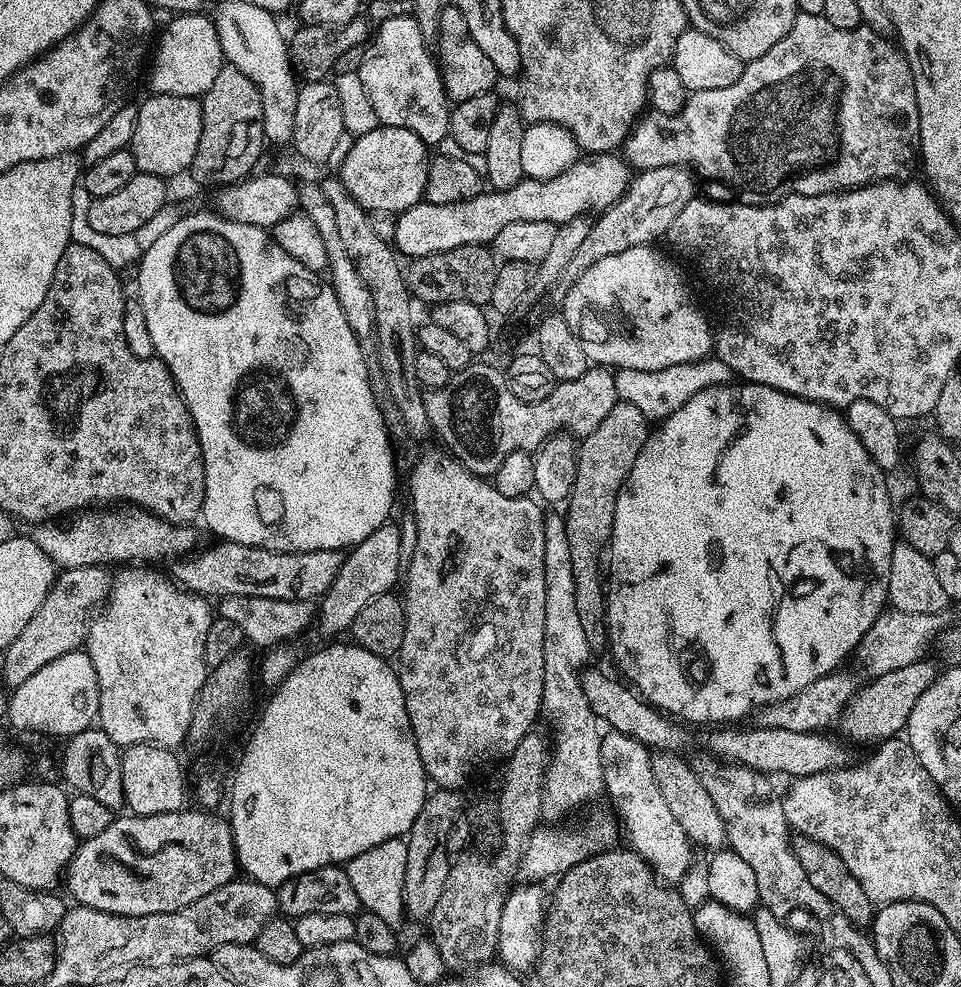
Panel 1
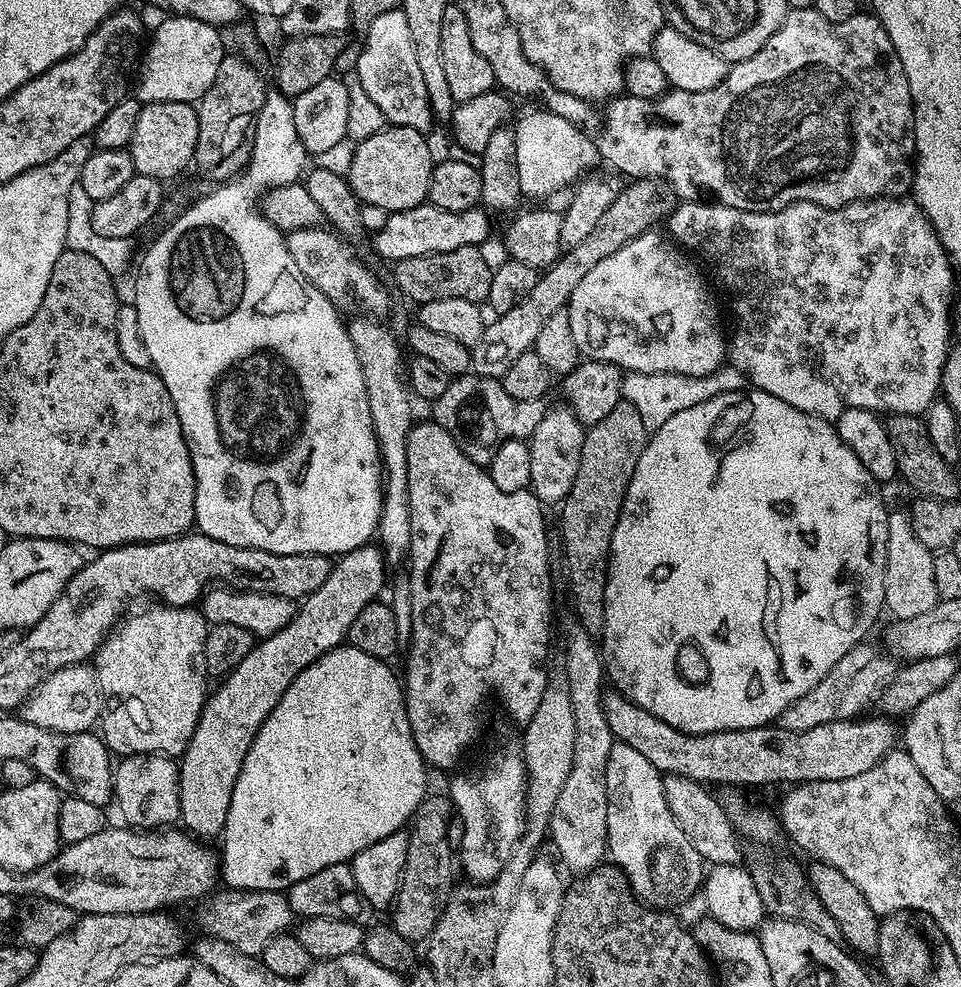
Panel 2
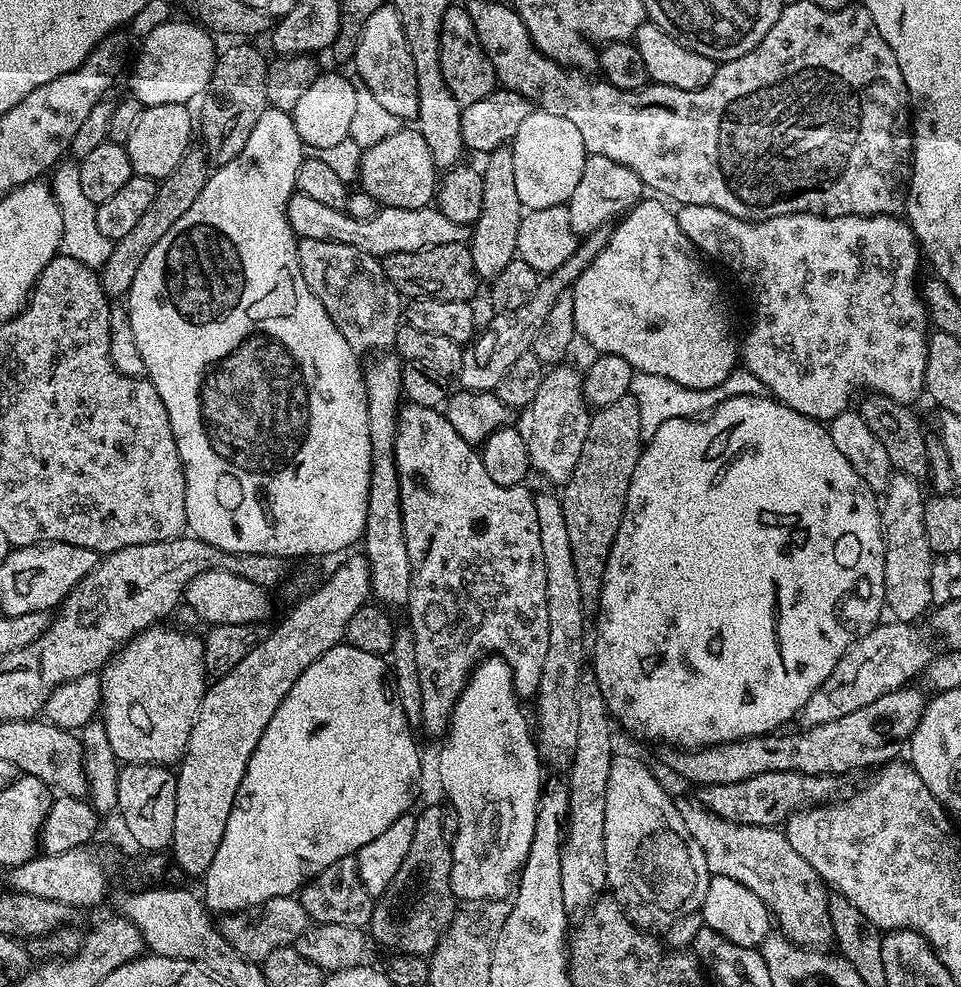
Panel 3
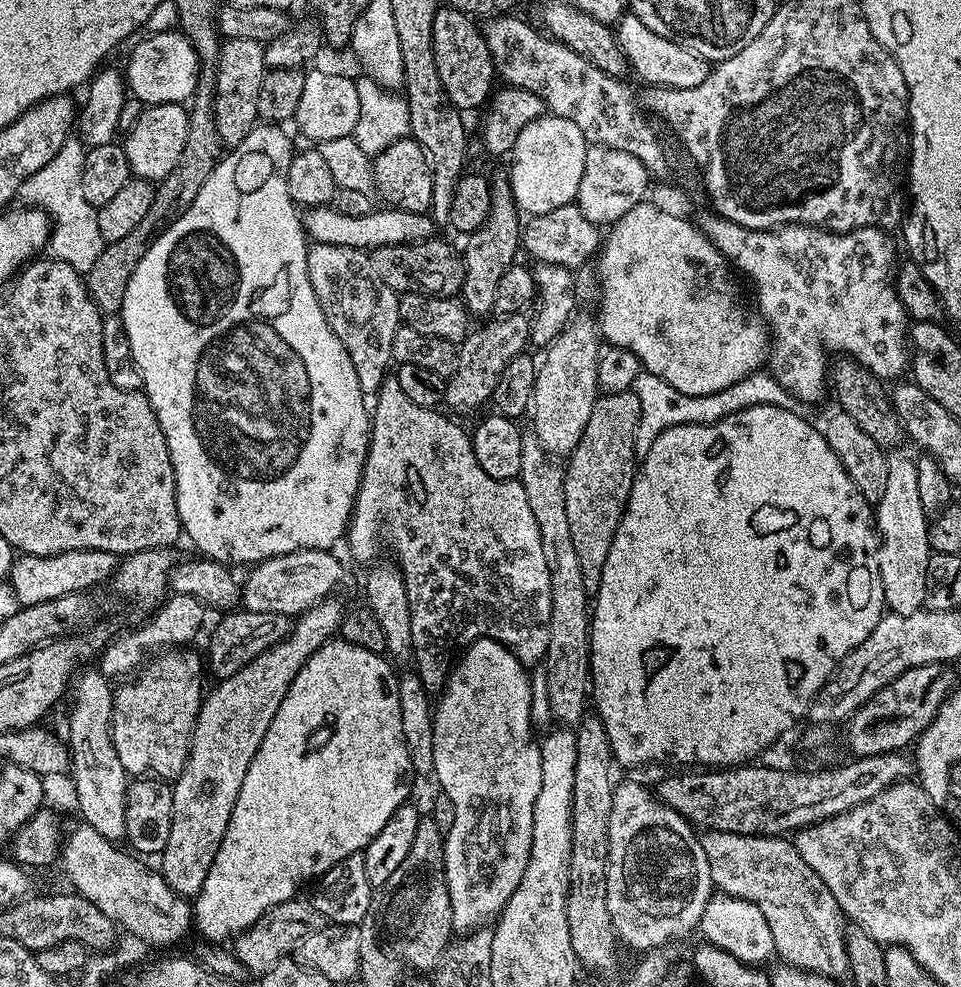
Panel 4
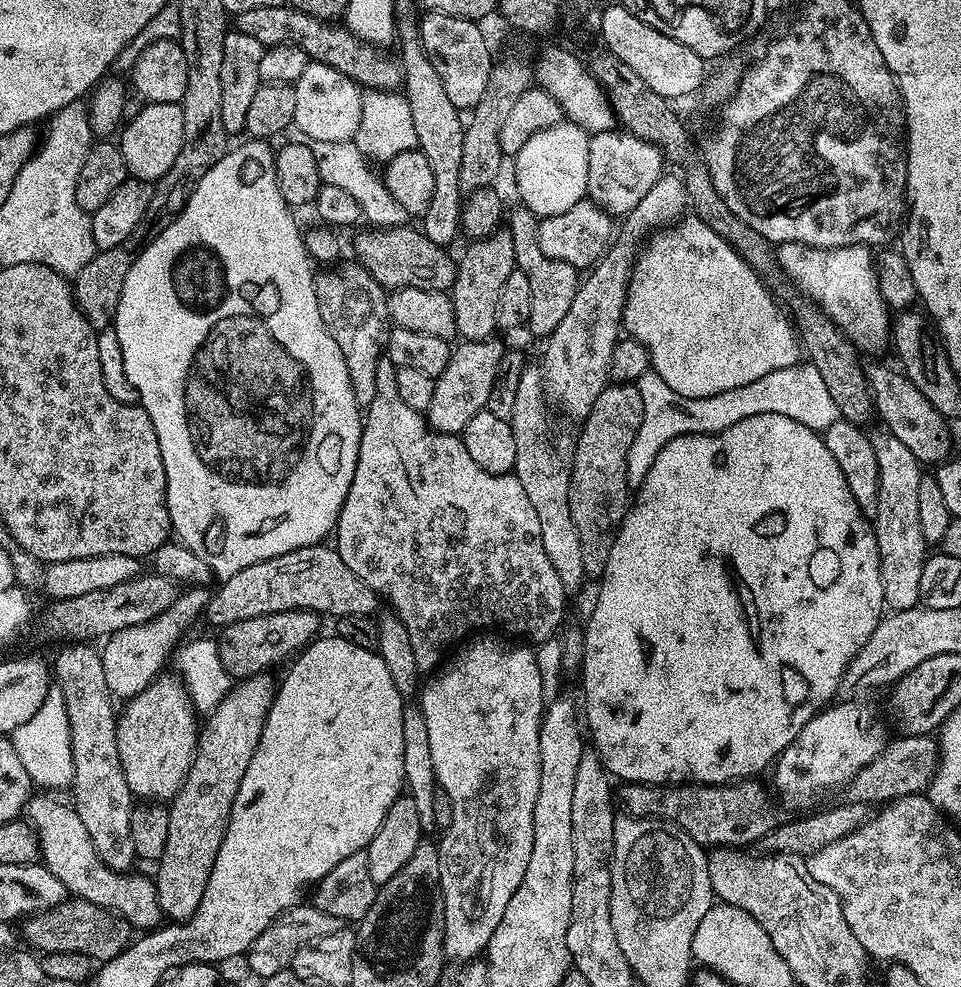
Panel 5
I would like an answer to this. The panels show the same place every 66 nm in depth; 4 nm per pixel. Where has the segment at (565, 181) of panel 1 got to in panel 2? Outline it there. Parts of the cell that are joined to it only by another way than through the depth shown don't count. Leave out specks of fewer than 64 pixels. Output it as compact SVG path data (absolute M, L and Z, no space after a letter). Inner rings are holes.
M422 203L416 208L393 212L387 222L371 237L376 252L384 260L395 262L402 258L418 258L422 254L438 254L458 250L458 246L480 246L488 236L489 213L477 206L470 210L451 212L438 210L433 204Z

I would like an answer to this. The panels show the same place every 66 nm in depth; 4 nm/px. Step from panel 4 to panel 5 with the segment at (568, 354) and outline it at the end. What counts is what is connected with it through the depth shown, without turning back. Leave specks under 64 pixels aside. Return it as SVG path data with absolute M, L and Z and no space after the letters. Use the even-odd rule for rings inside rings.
M661 175L654 186L623 217L618 235L609 243L607 252L596 261L594 267L583 277L582 283L570 302L566 318L558 322L558 330L546 337L542 375L551 403L561 408L570 419L583 422L590 414L598 394L608 387L610 377L610 354L622 336L624 299L628 293L628 280L632 277L632 265L646 237L653 230L667 228L685 215L688 196L684 192L684 182L679 175Z

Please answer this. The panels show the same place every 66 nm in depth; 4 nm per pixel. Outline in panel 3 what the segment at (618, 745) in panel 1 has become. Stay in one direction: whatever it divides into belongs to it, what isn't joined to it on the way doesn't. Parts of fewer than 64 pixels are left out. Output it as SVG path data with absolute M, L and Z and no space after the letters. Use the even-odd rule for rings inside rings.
M613 755L610 778L606 778L606 874L611 895L629 920L645 930L667 930L686 914L698 912L706 898L710 873L702 846L690 838L677 801L672 801L671 794L660 785L655 774L632 756Z

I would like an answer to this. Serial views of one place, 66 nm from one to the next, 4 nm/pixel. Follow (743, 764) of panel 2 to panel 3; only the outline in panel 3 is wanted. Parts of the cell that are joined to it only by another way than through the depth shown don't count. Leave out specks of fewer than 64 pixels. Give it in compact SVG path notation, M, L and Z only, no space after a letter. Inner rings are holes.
M916 686L895 688L870 702L870 706L861 706L846 714L846 718L838 718L838 722L826 722L800 732L752 736L749 740L717 744L714 748L681 750L668 746L663 749L664 764L674 775L695 786L740 782L767 772L801 772L843 778L847 772L860 772L863 768L876 770L889 760L897 759L903 748L905 751L922 718L926 696L912 687Z

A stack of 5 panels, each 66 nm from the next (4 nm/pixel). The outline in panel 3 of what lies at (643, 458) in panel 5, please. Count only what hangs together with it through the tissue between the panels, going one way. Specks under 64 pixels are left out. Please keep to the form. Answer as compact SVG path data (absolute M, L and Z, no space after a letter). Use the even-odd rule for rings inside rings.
M737 366L732 369L731 375L725 384L710 386L706 390L694 390L686 386L678 386L670 378L662 378L658 374L646 374L645 372L636 372L632 378L631 396L638 402L638 422L640 423L640 435L647 438L662 426L670 418L693 418L703 417L705 414L717 408L722 402L726 402L735 396L759 396L765 391L762 382L754 378L748 369L743 366Z

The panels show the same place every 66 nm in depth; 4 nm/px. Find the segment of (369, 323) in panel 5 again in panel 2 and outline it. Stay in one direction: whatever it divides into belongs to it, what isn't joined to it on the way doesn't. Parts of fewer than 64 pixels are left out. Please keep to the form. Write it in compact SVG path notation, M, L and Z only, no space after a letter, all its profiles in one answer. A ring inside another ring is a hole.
M327 227L303 228L287 233L286 243L290 250L290 258L298 262L298 270L330 302L337 306L353 304L356 310L373 318L384 318L388 312L388 292L384 284L356 257L356 252L351 248L347 239L341 238L335 231Z

